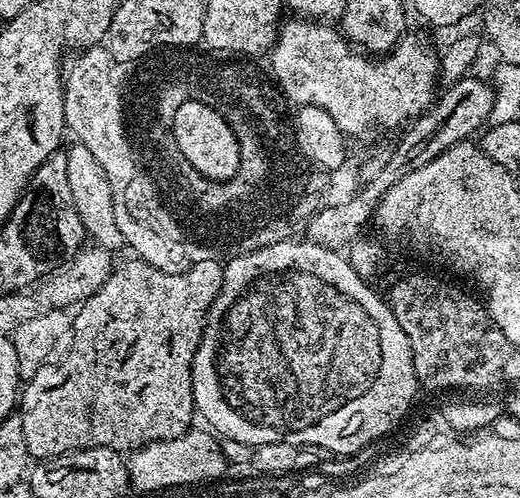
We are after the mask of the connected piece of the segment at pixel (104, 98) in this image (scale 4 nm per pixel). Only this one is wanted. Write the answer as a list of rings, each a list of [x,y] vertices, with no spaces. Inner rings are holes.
[[[104,46],[86,47],[74,59],[66,58],[63,63],[63,113],[66,128],[74,135],[72,138],[82,143],[95,155],[110,183],[110,191],[115,201],[115,221],[119,225],[119,233],[123,233],[127,247],[140,262],[151,265],[155,269],[163,269],[163,273],[184,275],[191,264],[186,258],[186,250],[181,247],[169,247],[161,235],[153,235],[149,227],[137,227],[129,215],[125,215],[125,203],[121,203],[121,195],[132,188],[133,174],[139,167],[138,160],[132,159],[127,150],[125,138],[122,138],[121,118],[118,116],[117,93],[113,84],[109,83],[113,59]]]

